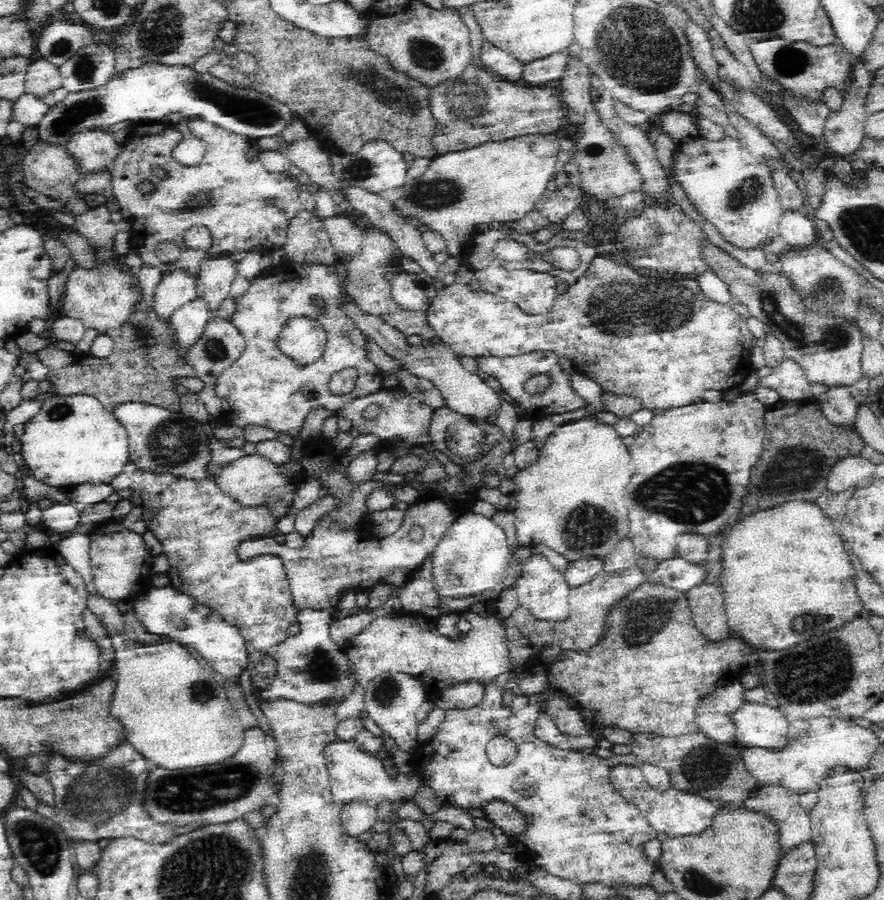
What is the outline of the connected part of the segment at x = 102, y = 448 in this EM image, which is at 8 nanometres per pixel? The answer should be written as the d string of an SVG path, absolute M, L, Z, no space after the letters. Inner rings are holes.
M49 393L42 395L40 401L42 406L39 412L24 423L24 433L20 438L20 453L30 468L30 476L48 486L64 489L85 482L107 483L122 472L129 459L126 431L113 413L106 410L97 398L88 395L60 396Z

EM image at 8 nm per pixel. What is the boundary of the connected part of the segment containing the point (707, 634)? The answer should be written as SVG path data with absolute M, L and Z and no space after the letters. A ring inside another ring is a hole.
M700 584L686 596L693 611L693 620L704 640L710 644L724 644L737 638L726 622L724 596L718 594L716 586Z

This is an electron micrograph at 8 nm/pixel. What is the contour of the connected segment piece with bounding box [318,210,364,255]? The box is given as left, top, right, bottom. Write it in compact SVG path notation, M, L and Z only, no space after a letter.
M342 210L334 216L318 218L339 255L353 253L359 248L364 227L352 224L348 216L343 216Z

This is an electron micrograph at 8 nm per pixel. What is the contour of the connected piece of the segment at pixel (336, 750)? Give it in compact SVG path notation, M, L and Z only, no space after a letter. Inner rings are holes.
M332 741L323 750L327 768L327 790L338 804L353 800L366 801L376 807L380 802L398 801L401 796L410 798L422 782L412 773L391 776L391 771L384 764L383 756L367 753L358 749L352 741Z

